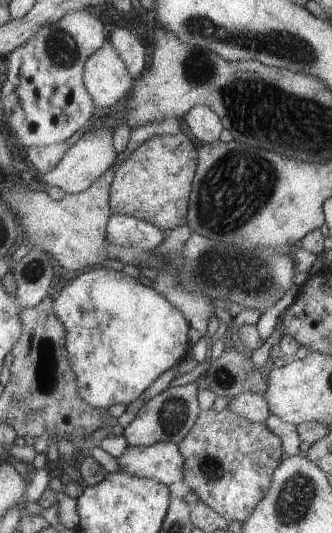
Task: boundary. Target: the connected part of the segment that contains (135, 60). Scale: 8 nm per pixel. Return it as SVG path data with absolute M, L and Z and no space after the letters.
M122 28L114 30L108 40L114 45L114 50L120 56L120 60L124 62L128 74L132 77L140 75L142 68L144 68L145 55L141 40L129 30L122 30Z

